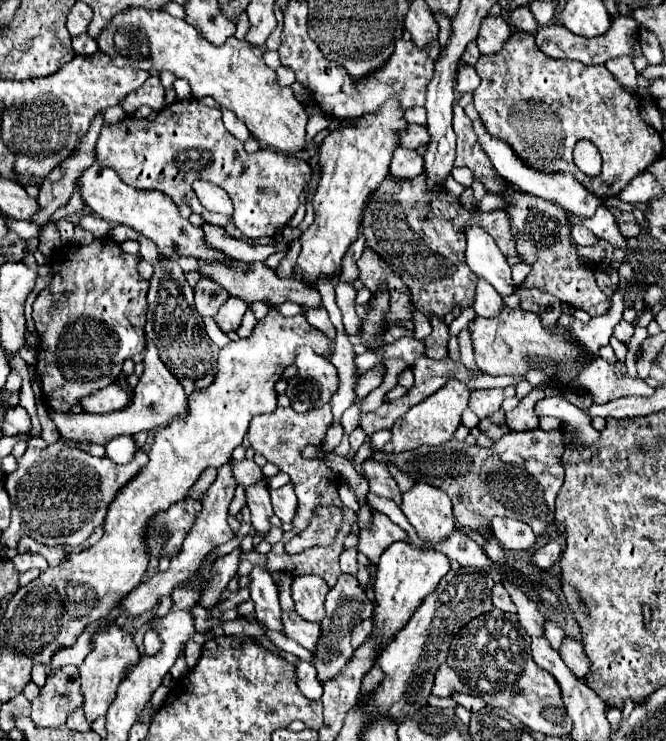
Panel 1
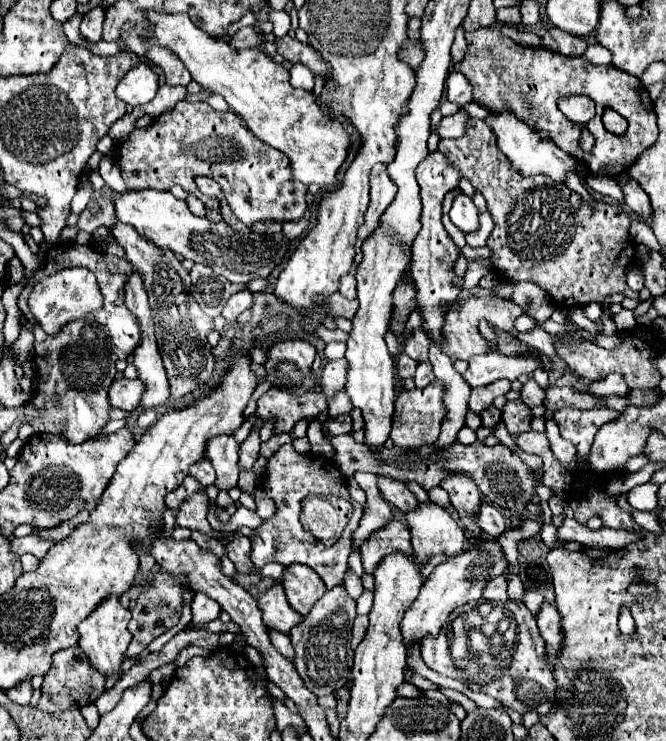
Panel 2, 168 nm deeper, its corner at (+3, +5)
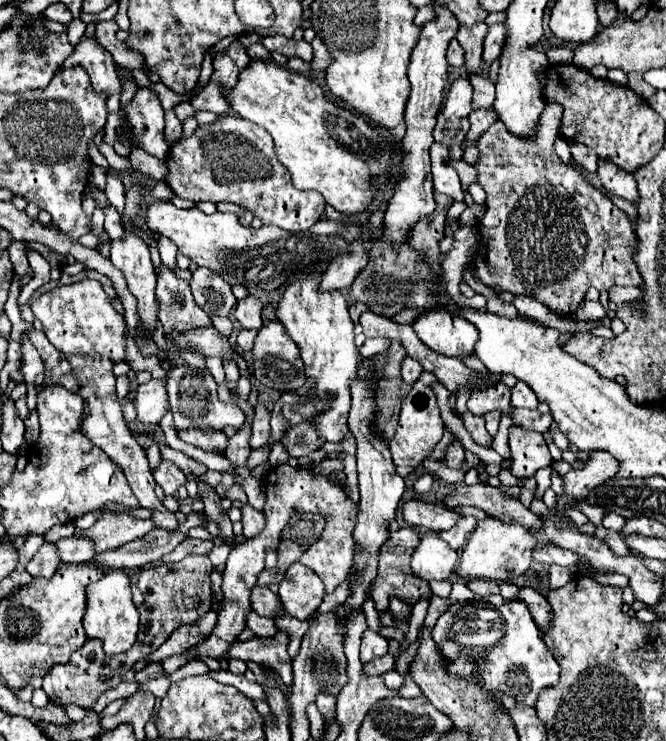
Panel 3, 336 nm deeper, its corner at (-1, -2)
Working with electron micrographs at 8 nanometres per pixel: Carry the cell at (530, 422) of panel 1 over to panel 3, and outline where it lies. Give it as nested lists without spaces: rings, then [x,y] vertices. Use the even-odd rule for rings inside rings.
[[[521,426],[509,428],[509,446],[511,446],[511,472],[517,478],[529,478],[539,468],[551,464],[551,454],[543,436],[535,430],[525,430]]]

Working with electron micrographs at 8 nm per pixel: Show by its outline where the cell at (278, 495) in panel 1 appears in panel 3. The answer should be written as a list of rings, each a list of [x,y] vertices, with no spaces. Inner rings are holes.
[[[245,504],[241,508],[241,512],[243,512],[243,518],[241,518],[241,522],[243,522],[243,534],[247,538],[255,536],[257,532],[261,532],[265,528],[265,514],[261,510],[255,510],[253,506]]]

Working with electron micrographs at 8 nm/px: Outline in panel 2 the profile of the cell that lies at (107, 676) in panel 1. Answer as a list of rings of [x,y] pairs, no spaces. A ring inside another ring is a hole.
[[[107,597],[101,605],[97,605],[93,615],[89,615],[85,621],[81,621],[81,625],[79,625],[79,633],[81,633],[79,647],[91,659],[91,663],[97,667],[99,673],[111,675],[111,673],[121,671],[123,655],[125,655],[125,651],[131,643],[131,637],[133,637],[127,629],[129,619],[131,619],[131,613],[129,613],[129,609],[121,607],[119,597]]]

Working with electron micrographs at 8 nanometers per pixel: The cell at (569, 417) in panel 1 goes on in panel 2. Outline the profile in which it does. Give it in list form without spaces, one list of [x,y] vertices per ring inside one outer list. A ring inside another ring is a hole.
[[[529,379],[523,387],[521,387],[521,401],[527,405],[527,407],[537,407],[537,405],[541,405],[543,403],[543,399],[545,399],[545,391],[533,381],[533,379]]]

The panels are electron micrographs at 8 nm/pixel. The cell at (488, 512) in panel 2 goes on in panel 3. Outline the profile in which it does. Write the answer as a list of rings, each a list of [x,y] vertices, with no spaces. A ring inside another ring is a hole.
[[[465,516],[465,518],[461,518],[451,530],[441,532],[441,536],[451,544],[453,550],[459,552],[459,548],[465,544],[465,540],[469,538],[469,534],[471,534],[475,528],[477,528],[477,520],[475,520],[473,516]]]

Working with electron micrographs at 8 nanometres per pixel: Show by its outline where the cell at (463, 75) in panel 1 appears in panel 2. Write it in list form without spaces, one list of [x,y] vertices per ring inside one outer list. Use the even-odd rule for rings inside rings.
[[[453,71],[447,77],[447,99],[459,107],[469,105],[473,101],[473,93],[471,93],[471,83],[465,79],[463,73]]]

